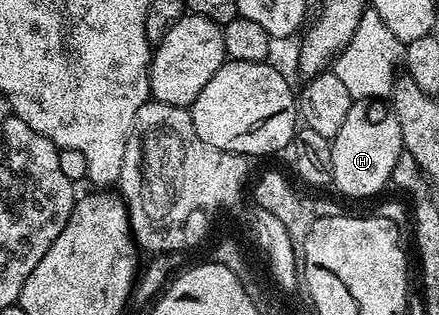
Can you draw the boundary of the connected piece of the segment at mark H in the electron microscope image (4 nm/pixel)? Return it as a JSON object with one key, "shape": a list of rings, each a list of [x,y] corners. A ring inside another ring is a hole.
{"shape":[[[358,98],[353,101],[346,121],[338,136],[330,139],[334,156],[332,186],[348,198],[368,198],[391,183],[394,164],[405,153],[402,128],[398,128],[398,116],[391,105],[377,98]]]}

